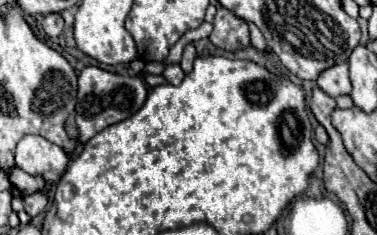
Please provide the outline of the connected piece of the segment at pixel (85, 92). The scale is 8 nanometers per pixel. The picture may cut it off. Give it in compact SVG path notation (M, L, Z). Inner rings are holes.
M86 66L78 76L78 108L76 108L76 126L80 130L80 140L88 142L94 134L104 130L110 124L116 124L130 114L138 112L146 100L146 84L140 76L120 76L98 66Z

